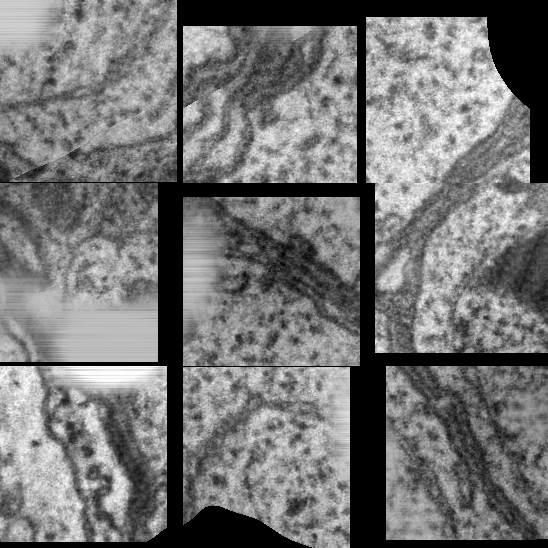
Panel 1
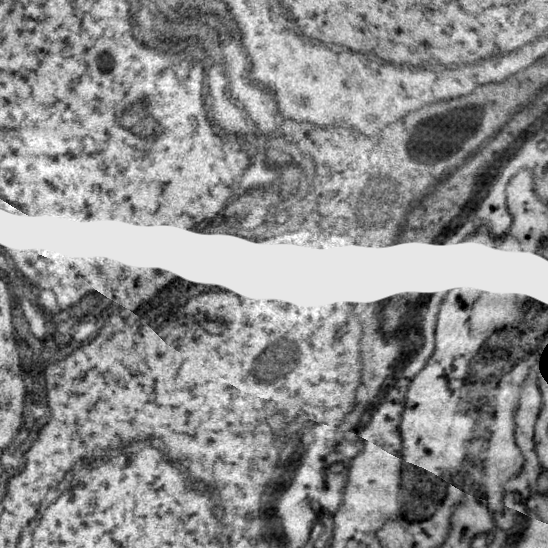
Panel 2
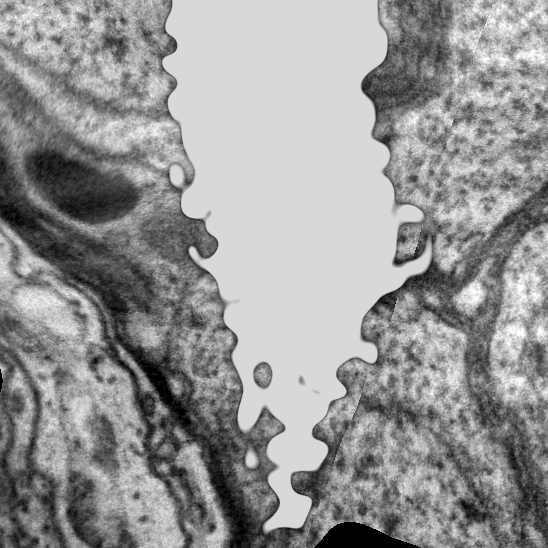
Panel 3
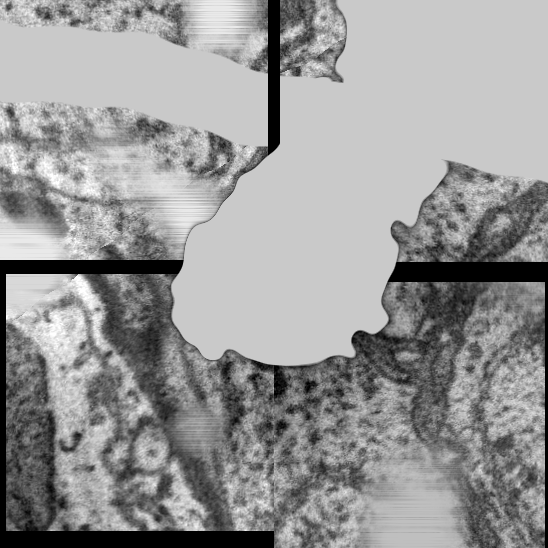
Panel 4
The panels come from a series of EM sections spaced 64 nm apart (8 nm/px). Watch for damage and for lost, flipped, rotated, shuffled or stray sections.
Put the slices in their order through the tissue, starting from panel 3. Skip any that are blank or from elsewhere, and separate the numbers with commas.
3, 1, 2, 4

